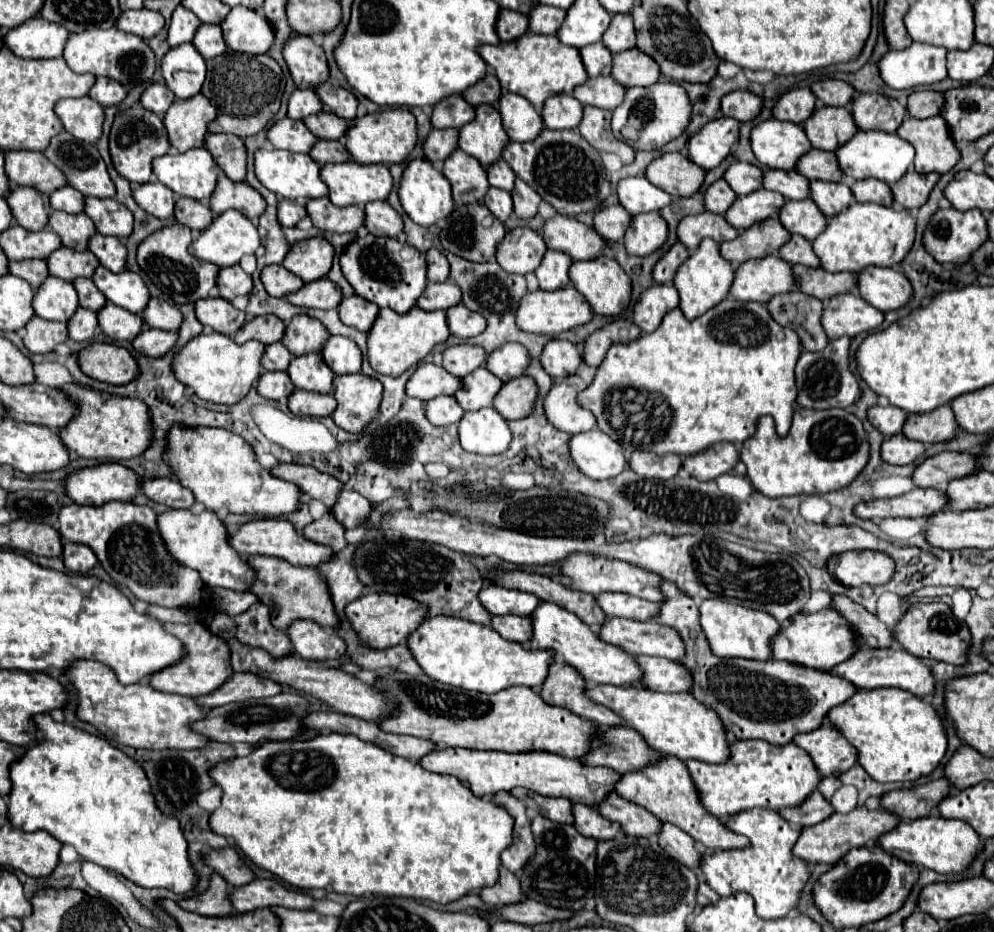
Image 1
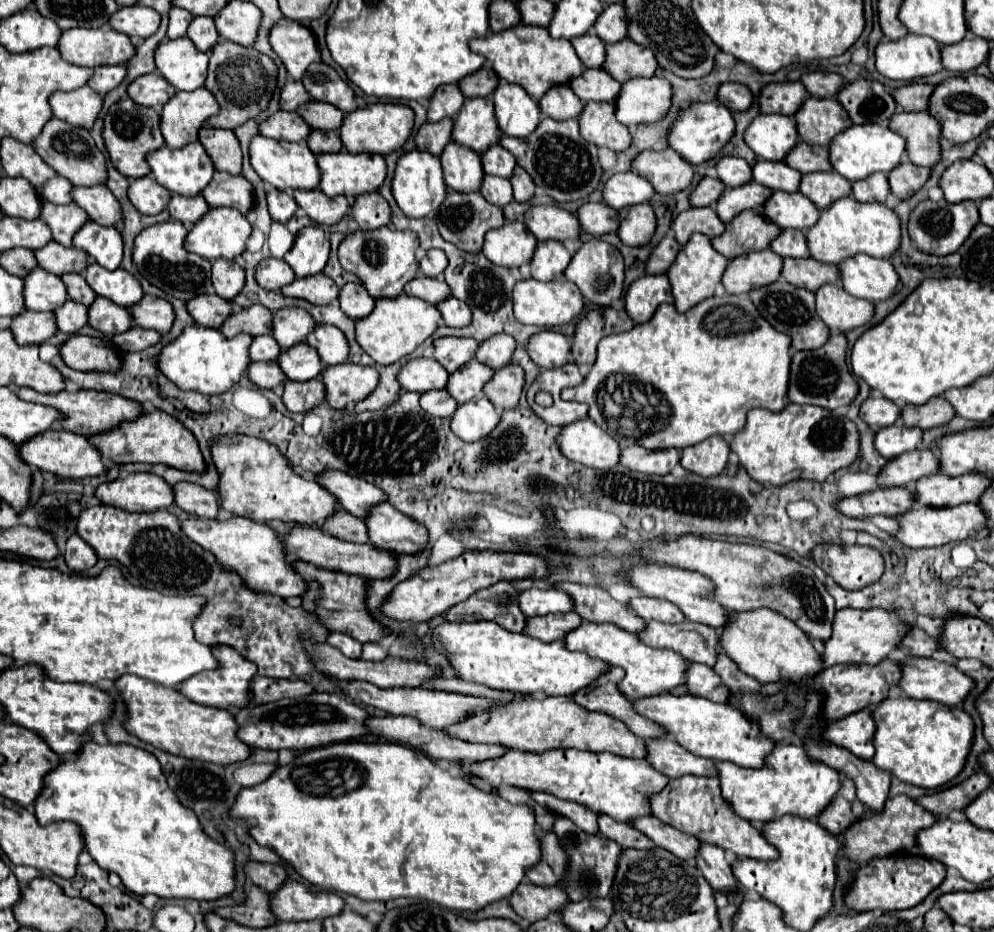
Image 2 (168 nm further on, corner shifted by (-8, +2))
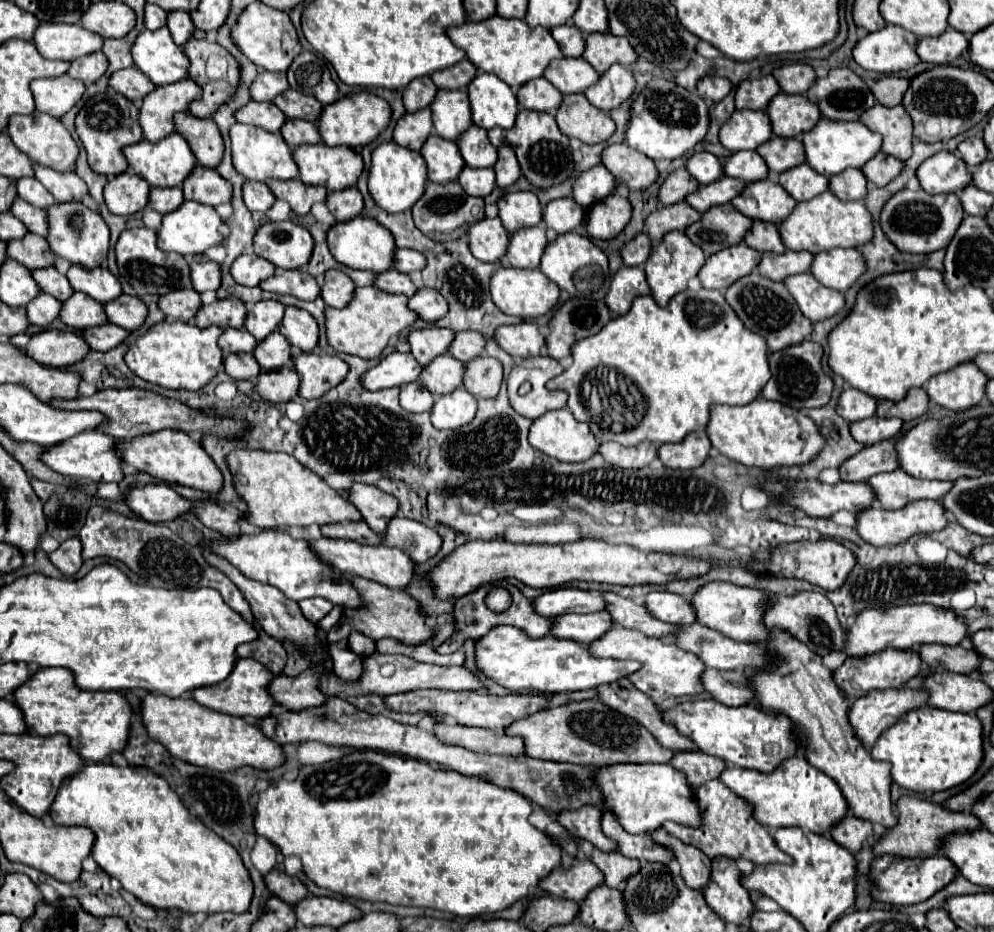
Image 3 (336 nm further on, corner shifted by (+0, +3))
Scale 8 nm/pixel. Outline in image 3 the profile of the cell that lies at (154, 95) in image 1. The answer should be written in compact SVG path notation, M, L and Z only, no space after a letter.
M128 67L128 69L120 69L110 77L110 87L118 93L122 93L124 97L128 97L134 105L140 105L140 101L144 99L144 95L148 95L150 91L156 89L156 85L136 67Z

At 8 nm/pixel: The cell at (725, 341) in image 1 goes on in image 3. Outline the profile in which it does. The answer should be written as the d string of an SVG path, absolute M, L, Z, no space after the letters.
M686 289L682 293L676 293L666 307L658 307L650 295L636 297L626 315L610 319L608 325L604 325L596 335L574 341L574 345L572 345L572 365L568 369L564 369L560 375L556 375L554 379L550 379L548 389L566 391L568 393L566 407L572 411L572 415L578 421L586 423L590 427L590 431L596 435L596 439L600 439L600 441L616 441L620 445L634 445L634 443L640 443L640 441L678 443L680 439L684 439L684 435L692 433L696 427L706 427L706 421L708 421L708 415L710 415L710 405L714 405L714 403L748 405L750 401L754 401L760 393L760 387L764 387L764 383L768 383L768 375L770 375L768 347L766 347L764 339L760 339L760 335L748 331L740 323L740 319L736 319L732 307L728 307L728 303L724 301L722 291L708 291L708 289L690 291L690 289Z

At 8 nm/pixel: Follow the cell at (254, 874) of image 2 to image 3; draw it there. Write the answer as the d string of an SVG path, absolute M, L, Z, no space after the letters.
M276 869L266 875L266 885L276 897L280 897L288 905L296 905L310 895L306 885L298 877L290 877L284 871L276 871Z

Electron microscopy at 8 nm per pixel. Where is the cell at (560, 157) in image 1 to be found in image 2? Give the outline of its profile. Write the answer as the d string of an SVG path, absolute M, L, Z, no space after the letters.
M544 118L532 136L502 136L500 146L514 154L518 166L522 166L532 176L534 184L556 202L576 202L578 198L590 196L600 186L602 166L598 160L598 148L580 136L578 120L556 122L552 118Z

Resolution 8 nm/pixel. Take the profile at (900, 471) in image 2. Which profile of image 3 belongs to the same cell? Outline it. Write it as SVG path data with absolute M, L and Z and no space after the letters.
M886 439L864 447L850 459L846 459L838 471L842 481L868 481L876 473L894 471L896 469L896 449L894 439Z

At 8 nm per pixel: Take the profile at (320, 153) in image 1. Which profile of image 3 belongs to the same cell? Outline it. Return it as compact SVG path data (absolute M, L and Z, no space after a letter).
M286 119L282 129L280 129L280 135L284 137L284 141L290 147L296 147L296 145L302 145L302 143L318 143L318 141L322 141L316 123L304 121L304 119Z

